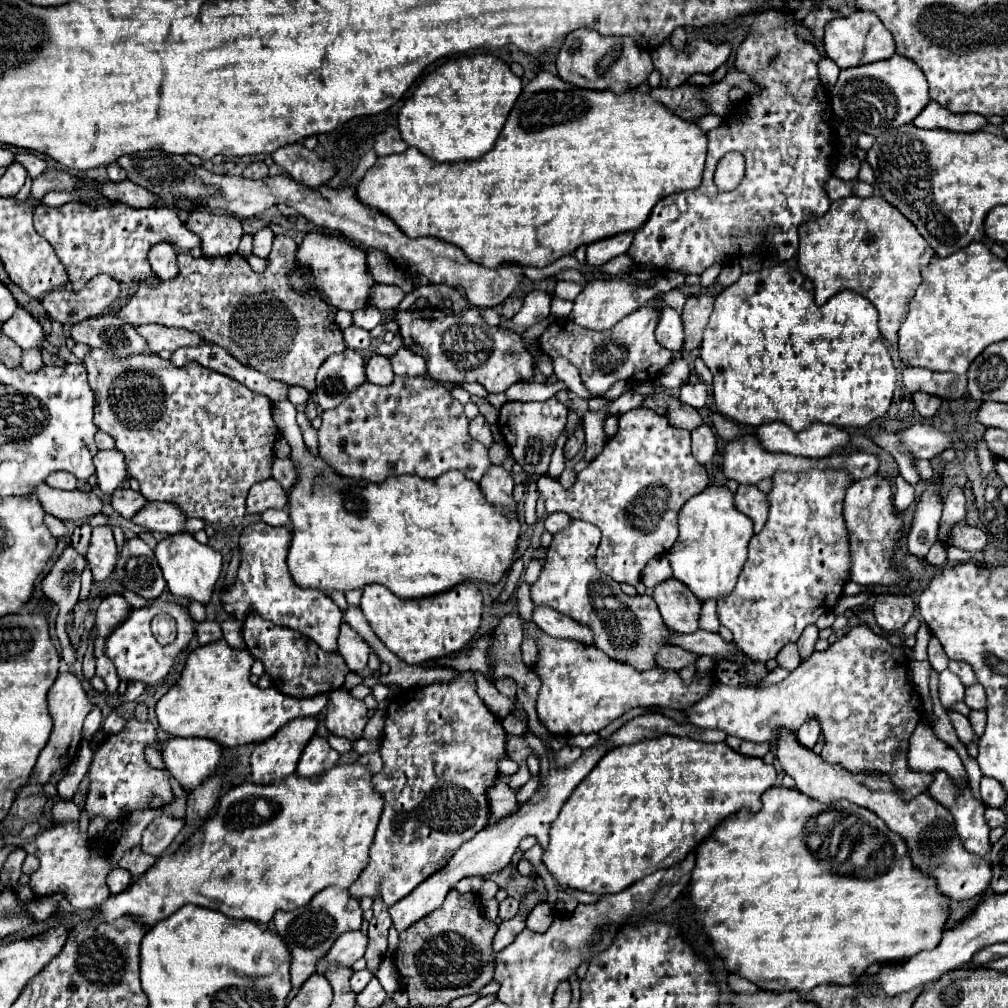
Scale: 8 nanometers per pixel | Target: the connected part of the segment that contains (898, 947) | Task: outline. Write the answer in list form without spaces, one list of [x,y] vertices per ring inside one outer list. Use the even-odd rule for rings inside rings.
[[[772,786],[768,792],[764,792],[762,796],[762,808],[760,812],[752,812],[748,808],[740,810],[734,816],[728,816],[720,826],[716,826],[716,830],[696,848],[696,866],[692,870],[692,882],[690,882],[690,896],[688,896],[688,904],[696,910],[696,914],[700,916],[700,924],[704,926],[704,930],[708,932],[708,936],[712,938],[712,944],[716,948],[716,952],[722,956],[722,960],[726,962],[726,966],[730,968],[730,972],[766,990],[774,990],[774,992],[790,992],[790,990],[800,990],[800,992],[810,992],[812,988],[816,988],[822,982],[832,982],[832,984],[852,984],[870,964],[876,962],[898,962],[898,960],[908,960],[912,958],[916,952],[920,950],[932,950],[936,948],[936,944],[940,944],[940,934],[944,932],[944,924],[948,922],[948,906],[950,900],[940,896],[940,890],[936,888],[936,880],[932,880],[932,876],[924,876],[918,868],[914,868],[910,856],[908,856],[908,848],[902,836],[898,836],[896,832],[892,832],[890,828],[886,828],[884,820],[880,820],[874,812],[860,808],[856,804],[850,802],[840,802],[838,806],[850,806],[846,810],[848,820],[842,824],[842,844],[848,844],[850,848],[850,856],[838,864],[836,870],[828,870],[819,864],[819,859],[814,855],[812,850],[808,848],[808,836],[806,836],[806,822],[812,816],[818,816],[822,812],[832,810],[830,804],[822,804],[810,796],[804,796],[800,790],[796,788],[784,788],[784,786]]]

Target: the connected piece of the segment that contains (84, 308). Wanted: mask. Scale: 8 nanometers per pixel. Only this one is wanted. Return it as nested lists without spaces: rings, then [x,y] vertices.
[[[110,276],[92,278],[80,292],[52,290],[42,298],[42,304],[52,320],[60,324],[78,324],[82,320],[106,314],[108,306],[120,294],[120,284]]]

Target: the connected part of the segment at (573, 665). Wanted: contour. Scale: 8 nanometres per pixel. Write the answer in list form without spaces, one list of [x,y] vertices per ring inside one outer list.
[[[526,622],[524,636],[536,638],[540,646],[540,660],[536,664],[536,672],[542,680],[542,688],[538,692],[536,708],[538,718],[554,736],[598,732],[632,708],[644,708],[654,704],[668,706],[674,710],[680,706],[688,708],[700,698],[704,698],[716,684],[714,674],[708,674],[704,678],[694,676],[690,684],[684,684],[676,670],[652,668],[648,672],[640,672],[630,664],[620,664],[612,660],[596,646],[582,646],[574,640],[552,638],[532,622]]]

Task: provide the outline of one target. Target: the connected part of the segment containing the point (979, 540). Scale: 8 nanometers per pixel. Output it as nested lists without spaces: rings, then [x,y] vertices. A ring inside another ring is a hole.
[[[956,524],[956,528],[952,530],[952,546],[962,548],[962,550],[970,550],[970,552],[980,552],[986,546],[988,538],[980,528],[974,528],[970,524]]]

